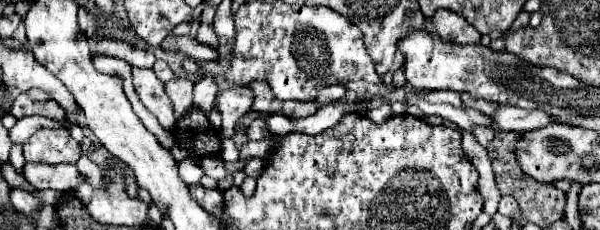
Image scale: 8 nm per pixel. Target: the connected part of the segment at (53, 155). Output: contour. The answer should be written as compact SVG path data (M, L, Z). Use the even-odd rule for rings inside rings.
M42 128L24 142L24 158L28 162L48 164L76 164L80 158L80 144L70 136L68 130Z

